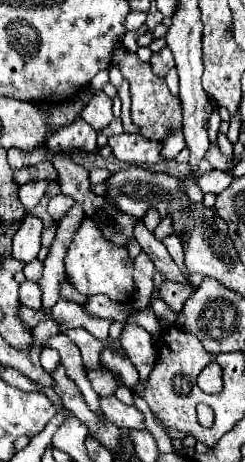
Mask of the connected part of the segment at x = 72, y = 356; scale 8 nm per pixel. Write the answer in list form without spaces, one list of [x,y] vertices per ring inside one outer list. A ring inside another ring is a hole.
[[[60,335],[60,337],[50,337],[42,343],[42,347],[50,347],[50,349],[56,349],[60,353],[60,359],[66,367],[66,373],[72,377],[72,381],[80,387],[86,403],[90,405],[92,411],[96,411],[98,415],[102,415],[100,411],[100,405],[98,405],[98,393],[90,387],[90,381],[86,377],[86,371],[84,371],[84,365],[82,365],[82,357],[80,357],[80,349],[66,337],[66,335]]]

